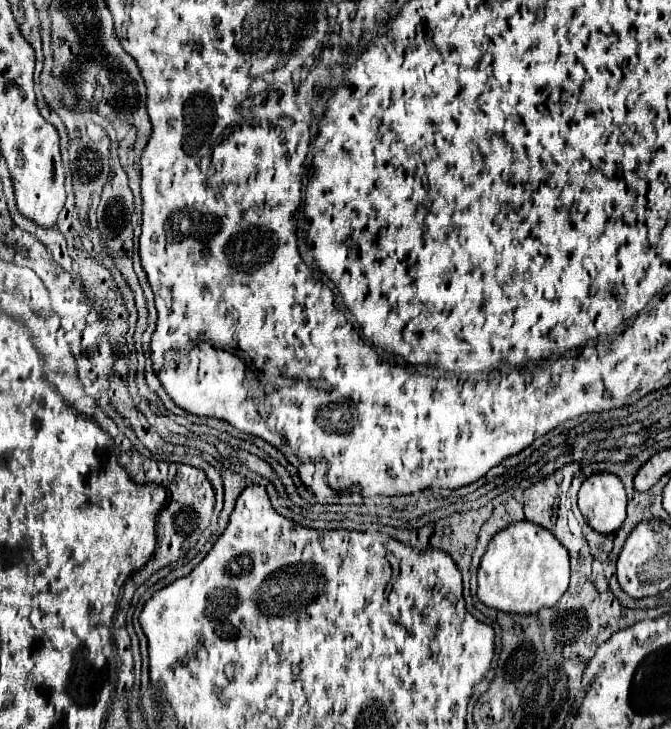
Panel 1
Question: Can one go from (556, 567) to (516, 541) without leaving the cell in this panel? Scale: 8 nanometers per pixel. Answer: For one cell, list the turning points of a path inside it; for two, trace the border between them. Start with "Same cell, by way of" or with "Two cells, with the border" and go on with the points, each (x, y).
Same cell, by way of (539, 551)

